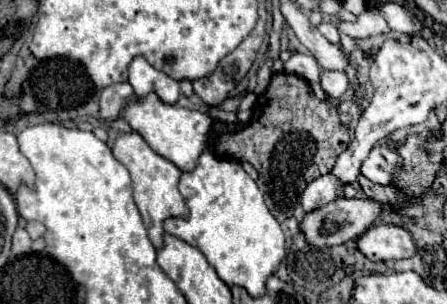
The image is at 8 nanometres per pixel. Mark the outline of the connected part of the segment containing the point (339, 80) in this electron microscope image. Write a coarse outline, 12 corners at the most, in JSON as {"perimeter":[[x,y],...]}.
{"perimeter":[[323,71],[321,87],[341,99],[351,87],[343,71]]}

